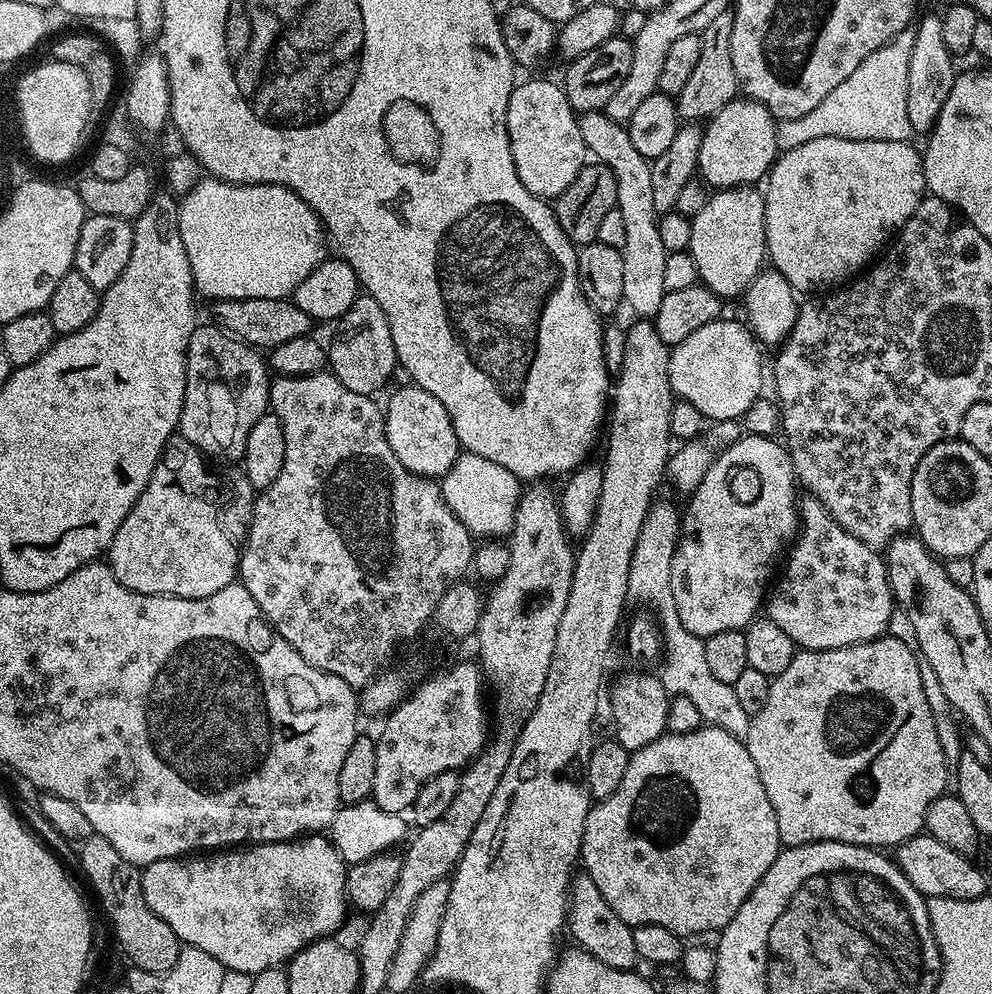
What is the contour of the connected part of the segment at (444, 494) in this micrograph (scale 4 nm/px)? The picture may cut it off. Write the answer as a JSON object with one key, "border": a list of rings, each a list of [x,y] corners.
{"border":[[[461,451],[460,457],[454,462],[454,466],[444,477],[439,481],[440,497],[444,499],[444,504],[450,506],[450,510],[462,522],[462,526],[466,526],[466,530],[472,533],[476,538],[504,538],[512,531],[512,523],[516,517],[516,507],[520,501],[520,493],[522,491],[522,482],[514,474],[510,474],[510,470],[506,470],[506,466],[498,466],[498,462],[490,462],[490,458],[478,458],[478,454],[473,452]]]}

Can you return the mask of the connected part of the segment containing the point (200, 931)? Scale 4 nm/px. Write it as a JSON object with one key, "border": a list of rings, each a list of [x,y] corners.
{"border":[[[304,834],[294,840],[279,840],[276,844],[252,844],[240,846],[235,850],[216,850],[211,854],[196,854],[191,858],[177,858],[154,862],[143,869],[140,881],[146,902],[170,930],[180,939],[181,945],[206,950],[210,958],[218,958],[218,962],[226,970],[242,970],[243,972],[258,973],[267,968],[279,968],[287,965],[292,957],[297,956],[302,949],[313,940],[322,940],[333,935],[332,932],[344,920],[344,911],[349,911],[350,905],[345,897],[346,874],[348,868],[340,851],[333,846],[331,839],[324,834]]]}

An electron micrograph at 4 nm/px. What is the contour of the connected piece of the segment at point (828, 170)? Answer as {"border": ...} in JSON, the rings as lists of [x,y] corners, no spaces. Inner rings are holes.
{"border":[[[826,137],[802,142],[802,146],[777,155],[762,188],[766,254],[775,271],[780,272],[795,291],[810,294],[828,290],[833,280],[852,272],[865,257],[879,252],[918,210],[926,196],[924,157],[921,149],[913,144]]]}

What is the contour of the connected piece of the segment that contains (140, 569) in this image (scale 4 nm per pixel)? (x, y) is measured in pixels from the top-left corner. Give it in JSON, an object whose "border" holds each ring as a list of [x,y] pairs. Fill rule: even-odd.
{"border":[[[174,434],[168,439],[164,447],[164,452],[160,456],[158,466],[154,470],[154,474],[146,486],[146,490],[142,490],[142,494],[134,502],[130,514],[126,514],[122,526],[118,526],[118,534],[114,534],[112,544],[106,553],[107,563],[118,578],[118,582],[122,582],[122,586],[126,586],[138,594],[146,594],[147,596],[177,596],[178,598],[193,600],[194,598],[206,598],[210,594],[218,594],[218,590],[230,586],[237,579],[238,548],[232,539],[228,537],[226,530],[222,530],[222,526],[220,525],[220,513],[217,505],[212,505],[212,496],[208,493],[208,468],[204,463],[206,463],[205,457],[184,436]]]}

